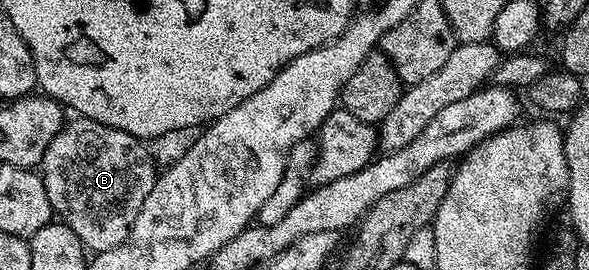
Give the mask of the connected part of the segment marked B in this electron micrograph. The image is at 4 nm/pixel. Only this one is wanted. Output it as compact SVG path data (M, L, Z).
M80 116L66 121L55 140L47 144L47 152L43 152L39 167L47 188L47 200L51 200L54 215L73 229L86 251L100 252L123 244L131 224L135 224L135 216L139 216L139 208L143 208L143 200L147 200L147 192L151 192L159 173L158 167L153 167L153 158L145 146L148 145L142 139L119 128Z

